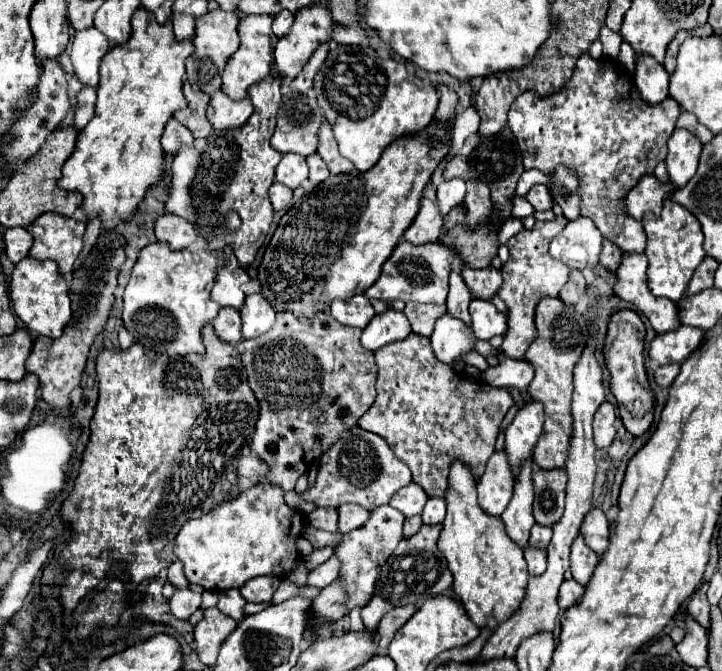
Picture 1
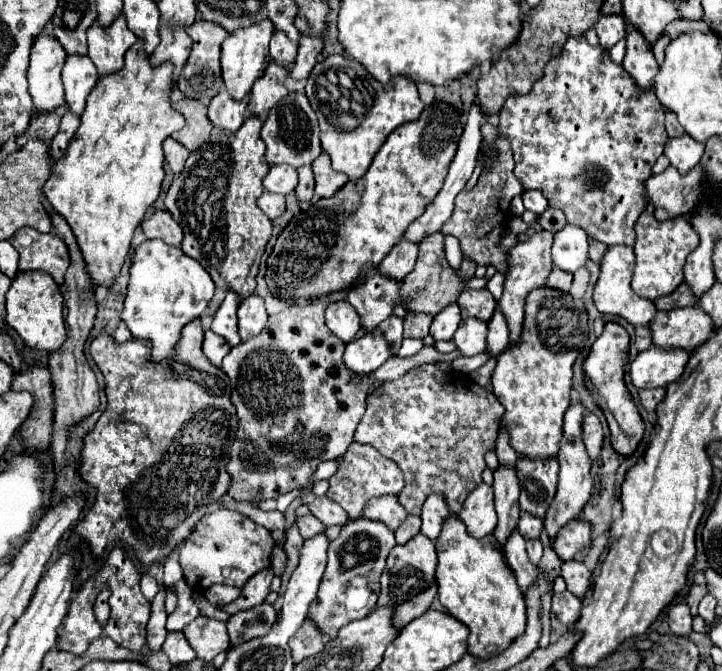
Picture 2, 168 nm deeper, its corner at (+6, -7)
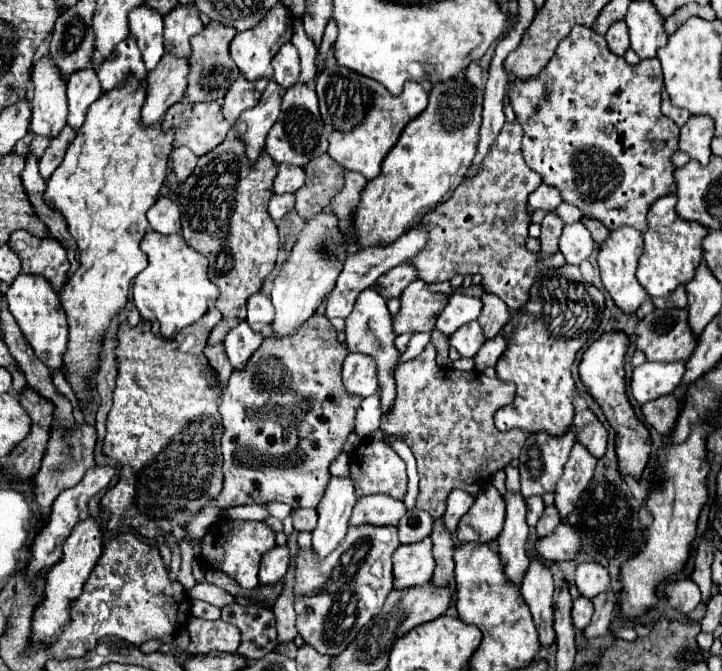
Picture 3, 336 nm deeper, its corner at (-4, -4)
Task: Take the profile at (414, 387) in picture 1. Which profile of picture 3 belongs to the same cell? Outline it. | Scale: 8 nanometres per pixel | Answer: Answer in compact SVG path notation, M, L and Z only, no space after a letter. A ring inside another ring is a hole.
M431 343L425 345L421 355L395 367L395 381L397 399L393 409L381 417L381 429L397 435L411 447L419 469L417 509L427 511L433 519L445 513L447 493L465 489L477 495L483 479L487 483L491 473L505 469L519 457L527 433L521 429L499 433L493 425L495 411L515 397L515 385L509 381L489 379L481 371L443 371L435 363Z

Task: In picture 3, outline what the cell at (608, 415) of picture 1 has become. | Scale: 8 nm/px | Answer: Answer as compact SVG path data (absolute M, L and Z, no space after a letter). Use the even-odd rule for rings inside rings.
M589 409L575 413L573 429L577 433L577 443L581 443L589 453L593 453L593 457L603 457L607 447L607 431Z

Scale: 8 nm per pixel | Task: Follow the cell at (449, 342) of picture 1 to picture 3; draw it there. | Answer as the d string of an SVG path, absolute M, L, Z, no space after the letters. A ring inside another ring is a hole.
M453 293L453 295L449 295L449 301L437 319L437 329L445 335L451 335L461 325L477 319L481 313L481 307L483 307L481 297Z

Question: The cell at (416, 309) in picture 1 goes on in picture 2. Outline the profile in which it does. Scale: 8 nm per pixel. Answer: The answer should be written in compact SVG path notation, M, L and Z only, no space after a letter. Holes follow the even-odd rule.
M407 312L403 318L403 336L405 338L425 338L429 336L429 326L431 326L433 316L425 316L423 312Z

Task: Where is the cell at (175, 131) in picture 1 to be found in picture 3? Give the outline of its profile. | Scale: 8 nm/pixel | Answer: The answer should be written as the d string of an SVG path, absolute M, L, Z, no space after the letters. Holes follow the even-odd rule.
M179 147L179 149L173 149L171 163L173 163L173 171L175 171L179 183L183 183L193 173L193 169L197 165L197 157L191 153L191 149Z

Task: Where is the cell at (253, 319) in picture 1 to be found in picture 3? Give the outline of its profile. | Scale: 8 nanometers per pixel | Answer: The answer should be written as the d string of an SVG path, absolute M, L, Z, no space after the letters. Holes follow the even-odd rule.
M255 293L247 301L247 323L251 325L251 329L255 329L259 333L267 331L273 317L275 317L275 311L273 311L273 305L271 305L269 297L265 297L261 293Z

